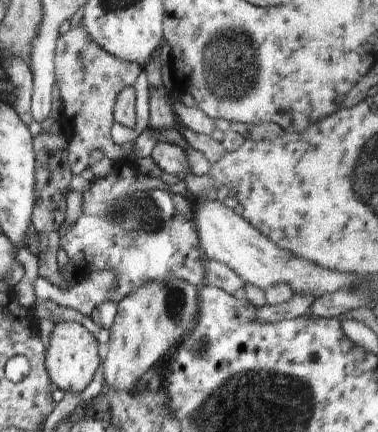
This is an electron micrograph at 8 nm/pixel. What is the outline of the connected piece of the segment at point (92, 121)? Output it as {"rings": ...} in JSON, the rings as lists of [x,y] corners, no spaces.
{"rings":[[[81,26],[73,27],[59,34],[55,47],[56,86],[63,101],[63,113],[58,120],[64,136],[68,139],[68,165],[73,174],[79,174],[90,167],[90,152],[100,149],[106,157],[118,161],[124,159],[122,145],[116,144],[110,135],[114,125],[113,109],[117,95],[126,86],[133,87],[141,65],[118,60],[94,43]]]}

